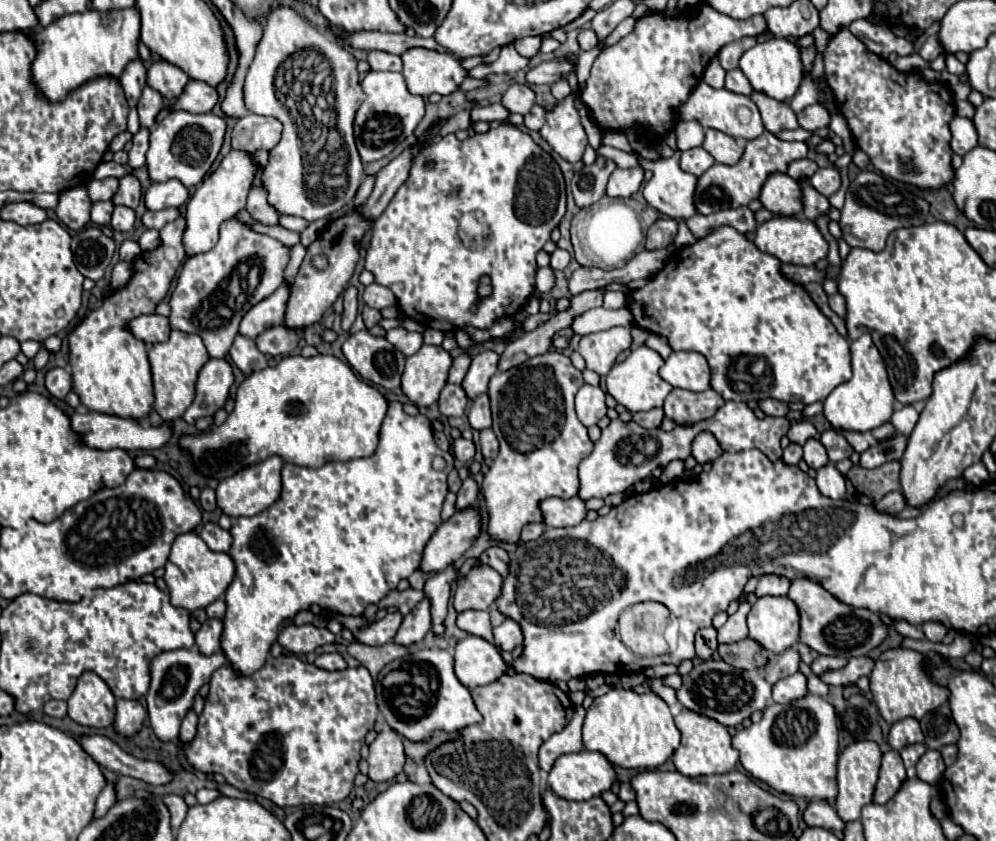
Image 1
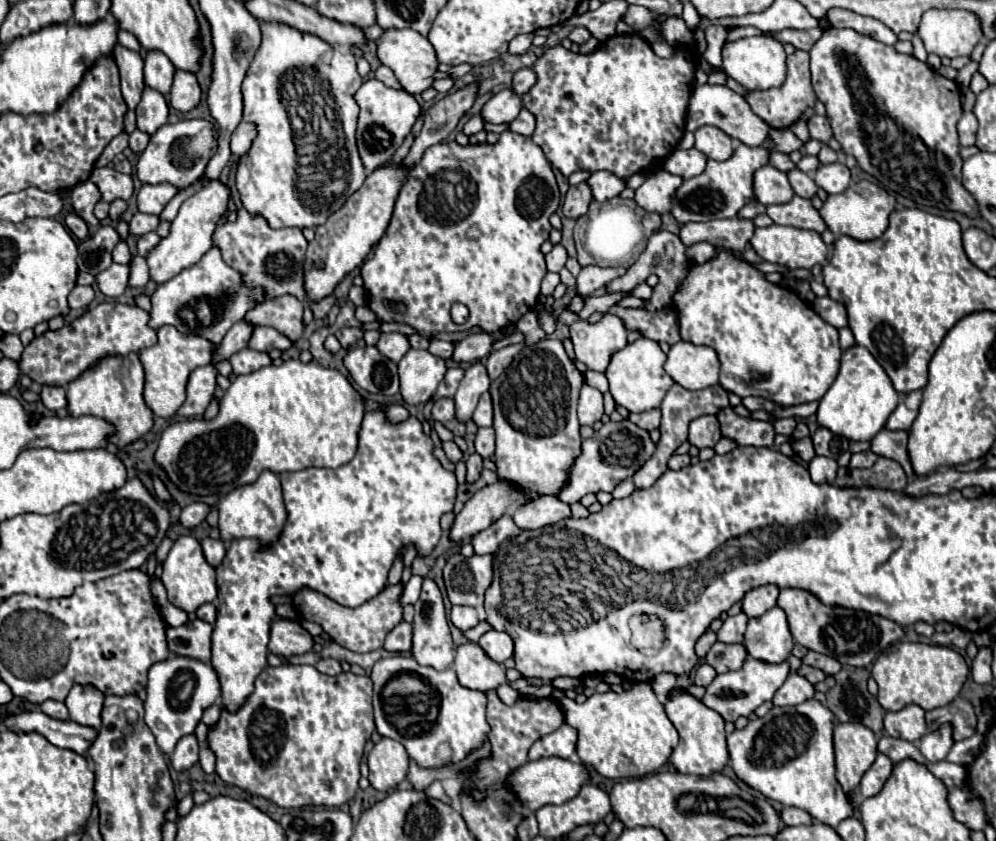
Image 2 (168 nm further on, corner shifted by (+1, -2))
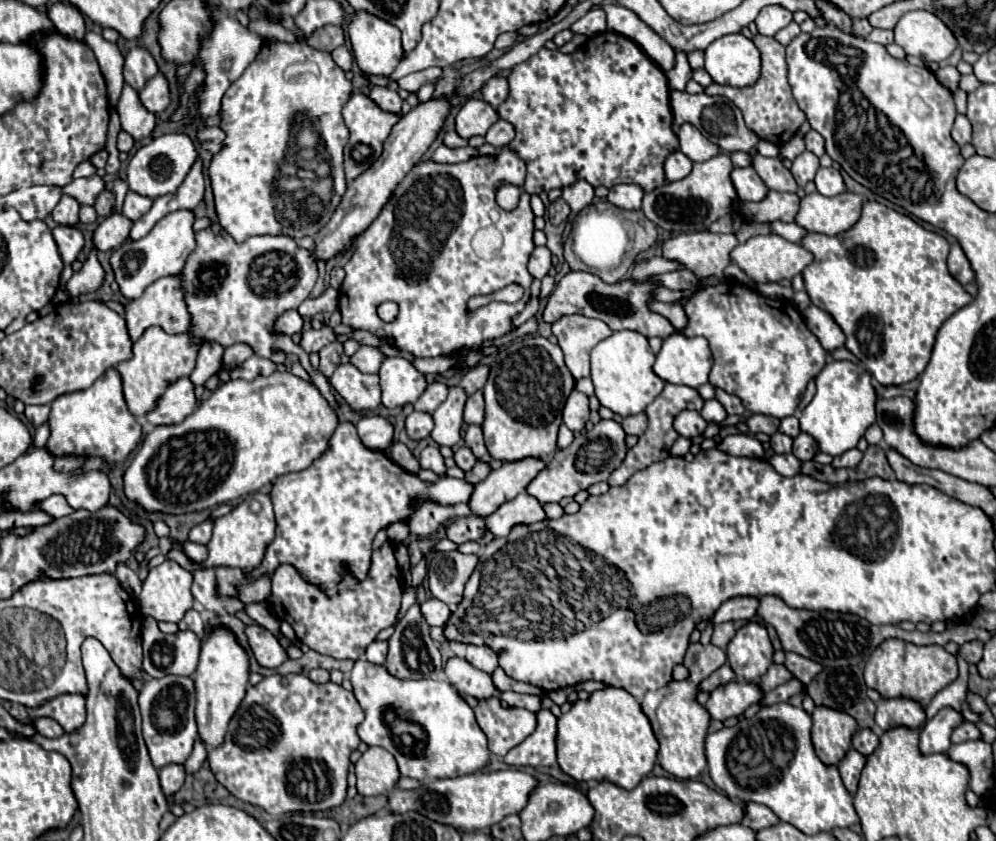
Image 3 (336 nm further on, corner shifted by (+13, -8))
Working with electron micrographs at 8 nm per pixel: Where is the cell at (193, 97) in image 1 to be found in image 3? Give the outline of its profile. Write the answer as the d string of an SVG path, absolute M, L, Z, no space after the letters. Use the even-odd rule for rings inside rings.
M158 73L140 91L140 101L150 113L160 113L170 105L170 83L164 73Z

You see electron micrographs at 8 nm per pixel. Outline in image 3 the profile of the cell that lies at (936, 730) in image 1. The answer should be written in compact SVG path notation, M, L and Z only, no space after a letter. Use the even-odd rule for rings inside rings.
M962 721L954 731L952 731L952 743L962 743L962 741L970 741L970 739L980 739L980 731L974 723Z

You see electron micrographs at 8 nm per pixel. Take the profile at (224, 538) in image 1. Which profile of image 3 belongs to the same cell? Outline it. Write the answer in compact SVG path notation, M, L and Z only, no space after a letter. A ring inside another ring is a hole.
M200 567L194 571L192 595L212 613L238 613L244 611L244 603L240 599L224 599L216 595L216 577L212 567Z

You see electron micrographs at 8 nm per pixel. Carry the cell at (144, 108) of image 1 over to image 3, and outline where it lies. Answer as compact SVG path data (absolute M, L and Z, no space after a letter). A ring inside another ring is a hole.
M124 85L124 91L120 95L120 101L116 105L116 111L120 115L122 129L134 137L134 141L142 141L152 135L154 131L154 113L150 113L138 97L138 91L130 85Z

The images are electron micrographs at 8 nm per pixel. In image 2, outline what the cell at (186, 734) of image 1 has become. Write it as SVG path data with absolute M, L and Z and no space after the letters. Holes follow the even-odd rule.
M186 735L178 741L174 753L170 755L170 763L176 771L188 771L194 763L198 763L198 741L194 735Z

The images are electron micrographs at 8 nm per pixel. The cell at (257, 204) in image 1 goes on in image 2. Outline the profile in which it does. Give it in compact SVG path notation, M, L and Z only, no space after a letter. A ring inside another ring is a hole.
M238 209L236 221L218 225L214 231L214 247L222 251L226 265L234 267L248 287L262 287L264 301L282 295L294 295L296 299L306 299L304 289L304 257L308 241L296 227L272 229L262 217L252 217L246 209Z

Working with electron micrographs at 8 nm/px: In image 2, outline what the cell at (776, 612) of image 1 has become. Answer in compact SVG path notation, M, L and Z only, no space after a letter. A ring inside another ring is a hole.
M772 607L764 615L748 619L744 647L748 655L752 655L758 661L764 663L786 661L794 647L786 613L780 607Z

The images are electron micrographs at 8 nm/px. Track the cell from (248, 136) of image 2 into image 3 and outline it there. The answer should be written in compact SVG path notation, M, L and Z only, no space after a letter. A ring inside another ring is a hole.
M218 127L218 129L200 129L198 133L200 141L202 141L202 147L212 151L212 153L218 153L222 147L224 147L224 139L226 139L226 133Z

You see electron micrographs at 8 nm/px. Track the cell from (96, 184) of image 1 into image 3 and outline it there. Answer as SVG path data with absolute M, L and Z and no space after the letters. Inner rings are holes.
M62 195L62 201L54 207L54 221L58 225L76 225L78 223L78 209L80 209L80 203L70 197L70 195Z

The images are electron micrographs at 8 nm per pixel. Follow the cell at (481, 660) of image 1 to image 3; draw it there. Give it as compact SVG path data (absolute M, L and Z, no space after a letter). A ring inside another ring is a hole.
M450 657L444 667L444 673L452 687L456 687L456 691L462 695L472 695L476 699L488 699L496 695L492 677L470 665L466 659Z

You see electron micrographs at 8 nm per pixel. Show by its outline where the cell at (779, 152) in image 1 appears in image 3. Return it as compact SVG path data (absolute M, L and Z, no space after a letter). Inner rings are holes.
M716 155L704 163L694 163L692 173L682 181L666 183L646 193L642 211L654 225L666 231L706 231L714 221L732 213L734 205L738 203L738 195L730 179L732 169L734 165L730 161L730 155Z

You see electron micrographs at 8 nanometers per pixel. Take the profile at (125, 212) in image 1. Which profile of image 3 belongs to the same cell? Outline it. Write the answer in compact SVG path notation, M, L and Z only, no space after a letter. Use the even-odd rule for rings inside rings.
M104 191L98 195L96 203L94 203L94 209L98 213L100 219L106 219L112 215L112 207L114 207L114 195L110 191Z

